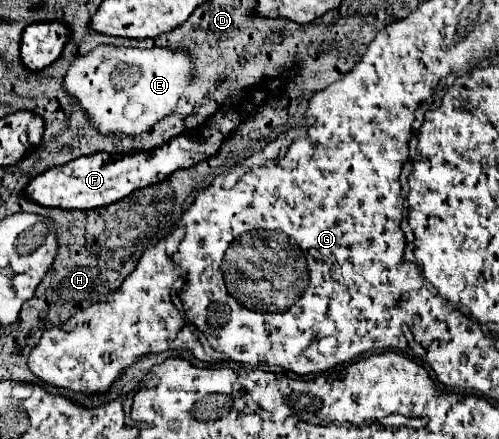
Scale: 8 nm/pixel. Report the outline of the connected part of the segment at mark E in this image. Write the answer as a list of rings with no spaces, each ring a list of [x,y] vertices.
[[[100,44],[72,62],[64,78],[64,90],[82,104],[98,132],[142,134],[174,112],[188,84],[192,84],[194,72],[196,62],[186,48],[154,46],[152,50],[134,50],[132,46]]]

